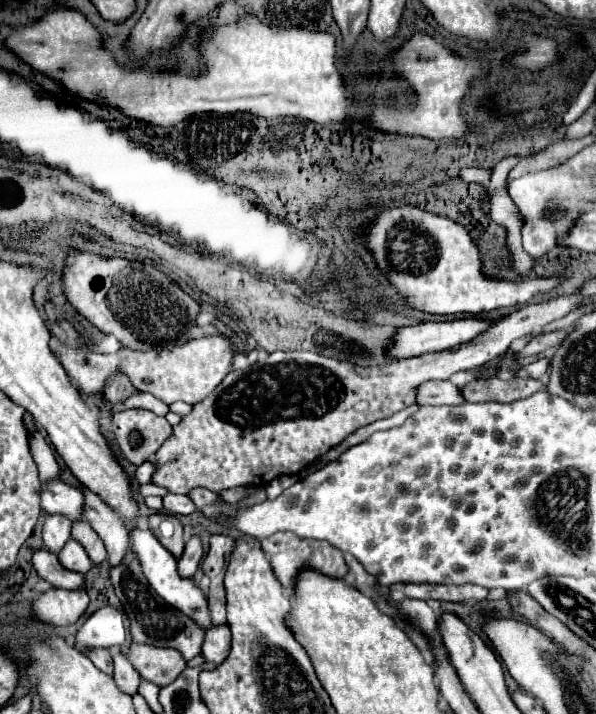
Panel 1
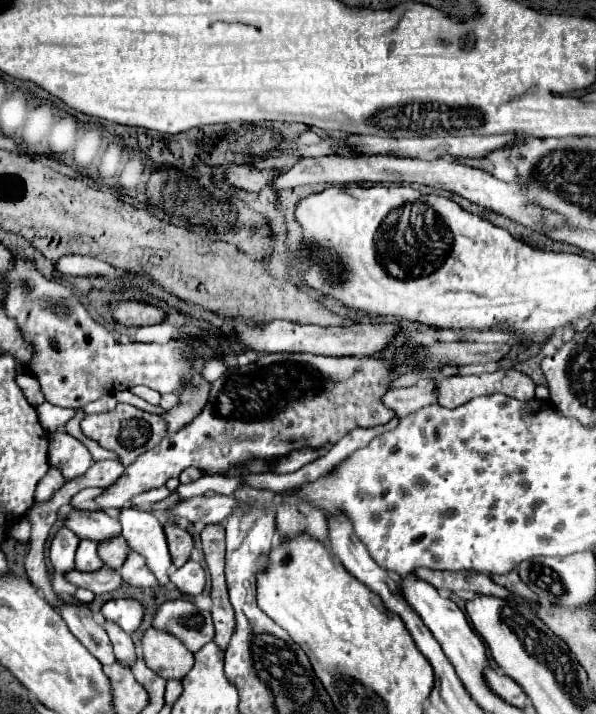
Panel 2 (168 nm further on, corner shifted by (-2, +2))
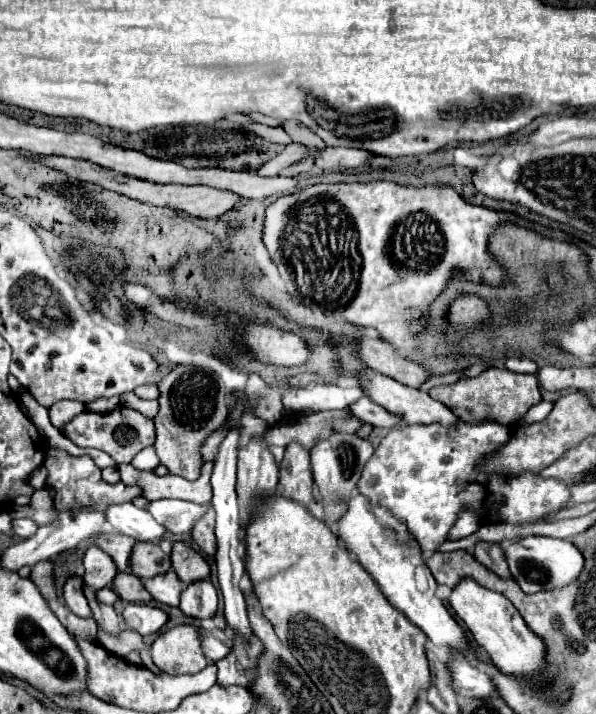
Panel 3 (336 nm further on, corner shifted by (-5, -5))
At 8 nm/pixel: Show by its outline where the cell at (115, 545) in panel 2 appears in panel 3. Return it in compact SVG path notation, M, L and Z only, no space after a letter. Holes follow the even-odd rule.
M152 542L136 544L130 564L136 576L140 578L154 578L154 576L160 576L172 570L170 554L166 554L160 544L152 544Z

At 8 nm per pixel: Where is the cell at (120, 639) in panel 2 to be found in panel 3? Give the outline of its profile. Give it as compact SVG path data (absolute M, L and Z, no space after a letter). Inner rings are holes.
M82 582L82 590L84 590L84 596L88 598L88 604L94 612L94 620L98 622L100 628L104 628L106 632L112 632L112 634L118 634L122 630L122 624L120 624L120 616L116 614L114 606L108 606L108 604L100 604L96 600L96 592L94 590L88 590L84 588L84 582Z

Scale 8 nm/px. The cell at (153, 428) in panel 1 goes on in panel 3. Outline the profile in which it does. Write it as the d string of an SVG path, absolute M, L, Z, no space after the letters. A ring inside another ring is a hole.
M118 406L112 412L106 414L96 414L96 412L82 412L78 416L74 416L66 426L62 426L62 434L72 440L76 446L82 448L96 448L106 452L108 456L112 456L112 460L116 464L130 464L132 458L146 446L154 444L154 422L146 416L142 416L140 412L126 408L126 406Z

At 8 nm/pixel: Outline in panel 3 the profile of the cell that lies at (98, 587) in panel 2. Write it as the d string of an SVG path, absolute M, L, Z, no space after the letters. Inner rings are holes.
M134 572L118 574L118 578L114 580L114 588L120 594L120 598L126 602L147 603L153 599L152 594L144 588L142 580Z

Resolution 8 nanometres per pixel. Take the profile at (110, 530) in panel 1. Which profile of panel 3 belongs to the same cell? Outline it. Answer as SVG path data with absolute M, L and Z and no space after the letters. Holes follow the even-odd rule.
M168 572L166 576L156 576L154 580L142 580L142 582L146 584L146 588L150 588L156 602L162 602L168 606L180 604L180 594L184 590L184 584L176 576L176 572Z

